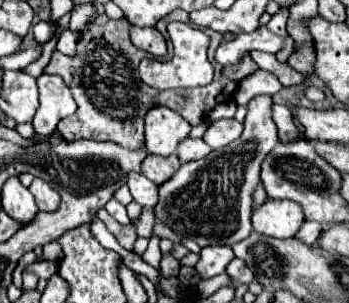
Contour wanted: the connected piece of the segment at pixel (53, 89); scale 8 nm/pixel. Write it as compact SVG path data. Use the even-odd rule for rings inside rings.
M41 74L37 78L37 88L39 88L39 108L35 112L33 126L37 134L47 136L57 128L57 122L61 118L67 118L77 110L77 104L71 96L71 90L59 76Z

